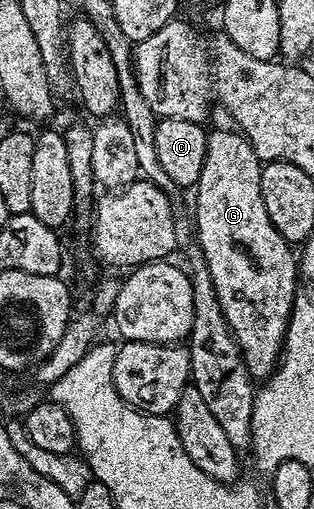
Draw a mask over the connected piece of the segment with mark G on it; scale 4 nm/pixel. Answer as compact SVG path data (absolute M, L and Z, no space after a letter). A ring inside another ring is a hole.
M238 130L231 131L211 131L207 137L207 152L205 153L205 165L201 165L201 177L195 182L193 194L195 194L195 213L193 212L193 220L195 226L195 235L201 249L204 250L205 260L209 265L210 276L213 281L213 289L216 291L217 301L220 302L220 311L224 314L225 321L231 330L236 345L243 355L243 363L247 366L248 373L252 380L263 381L270 377L276 367L281 362L283 353L283 339L287 335L287 326L291 320L291 310L295 304L295 296L297 288L295 288L295 279L297 283L297 255L293 250L292 244L285 241L285 237L281 237L281 233L277 233L277 229L273 225L273 221L269 221L269 209L265 209L265 197L261 197L261 173L263 168L257 153L251 147L251 142L246 136L240 134Z

